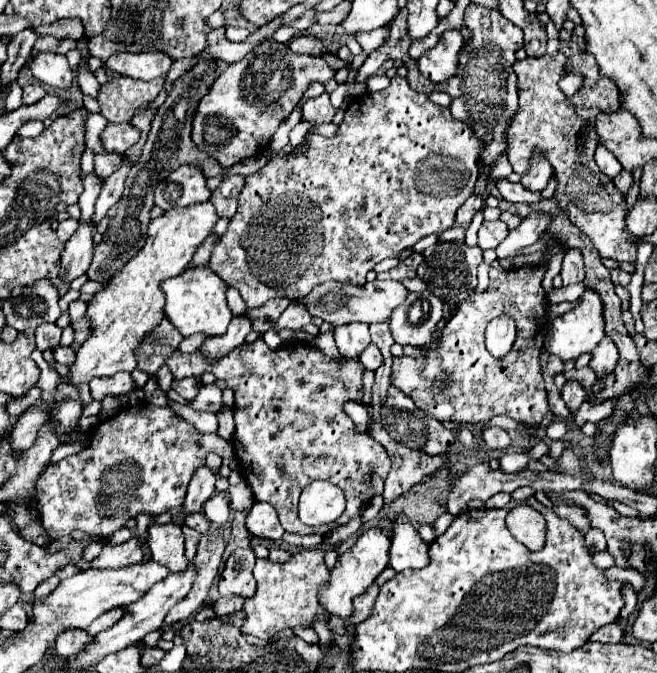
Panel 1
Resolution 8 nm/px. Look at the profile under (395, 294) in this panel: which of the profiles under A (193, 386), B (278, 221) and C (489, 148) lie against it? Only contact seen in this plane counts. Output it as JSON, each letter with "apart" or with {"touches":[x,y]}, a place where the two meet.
{"A":"apart","B":{"touches":[332,281]},"C":"apart"}

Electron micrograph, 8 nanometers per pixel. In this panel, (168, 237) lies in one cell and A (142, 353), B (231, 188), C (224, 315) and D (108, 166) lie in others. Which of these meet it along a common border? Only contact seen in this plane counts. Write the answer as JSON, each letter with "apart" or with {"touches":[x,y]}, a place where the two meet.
{"A":{"touches":[142,339]},"B":{"touches":[214,208]},"C":{"touches":[164,291]},"D":"apart"}

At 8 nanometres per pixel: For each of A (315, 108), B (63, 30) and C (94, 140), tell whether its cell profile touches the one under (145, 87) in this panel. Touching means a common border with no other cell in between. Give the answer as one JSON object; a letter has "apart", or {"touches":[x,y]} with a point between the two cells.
{"A":"apart","B":"apart","C":{"touches":[104,116]}}

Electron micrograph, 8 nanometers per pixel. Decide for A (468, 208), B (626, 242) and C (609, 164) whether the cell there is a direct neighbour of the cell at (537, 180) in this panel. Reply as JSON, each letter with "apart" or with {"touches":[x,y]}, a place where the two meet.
{"A":"apart","B":{"touches":[544,158]},"C":"apart"}

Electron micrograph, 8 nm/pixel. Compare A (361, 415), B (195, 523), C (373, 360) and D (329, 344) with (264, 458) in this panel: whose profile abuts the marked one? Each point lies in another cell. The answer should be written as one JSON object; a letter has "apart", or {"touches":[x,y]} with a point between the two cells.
{"A":{"touches":[348,414]},"B":"apart","C":{"touches":[362,363]},"D":{"touches":[325,354]}}

